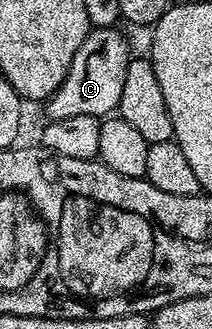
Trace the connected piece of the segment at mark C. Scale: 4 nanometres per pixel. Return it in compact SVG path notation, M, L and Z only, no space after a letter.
M119 27L92 28L88 37L78 46L70 70L58 90L46 101L48 120L75 118L78 114L107 117L115 113L122 98L122 82L126 82L126 66L130 59L128 40Z

